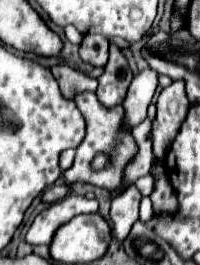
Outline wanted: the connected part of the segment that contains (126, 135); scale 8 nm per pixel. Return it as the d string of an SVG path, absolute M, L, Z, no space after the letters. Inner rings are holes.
M81 92L75 96L75 104L77 108L81 110L81 114L85 116L85 122L87 122L87 136L85 140L79 144L77 148L77 156L75 156L75 162L73 166L63 172L63 178L67 178L67 182L87 182L87 184L93 184L93 186L99 186L99 188L105 188L109 192L123 192L129 184L123 182L123 170L125 166L135 158L137 154L137 144L135 144L135 138L131 134L131 130L125 128L123 120L125 120L125 110L123 106L115 106L115 108L105 108L99 100L97 100L97 94L95 92ZM97 154L105 154L109 156L109 166L105 166L103 170L93 170L91 168L91 162Z

